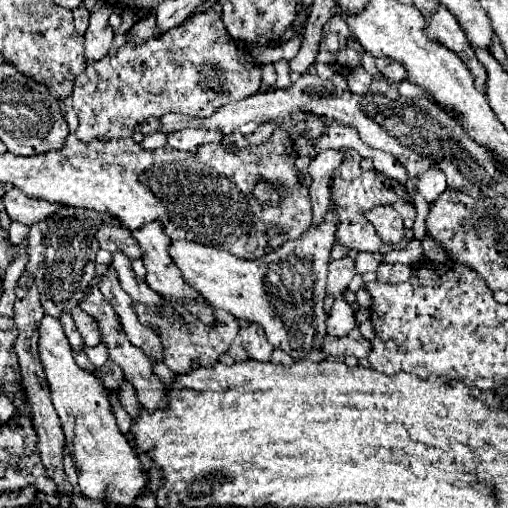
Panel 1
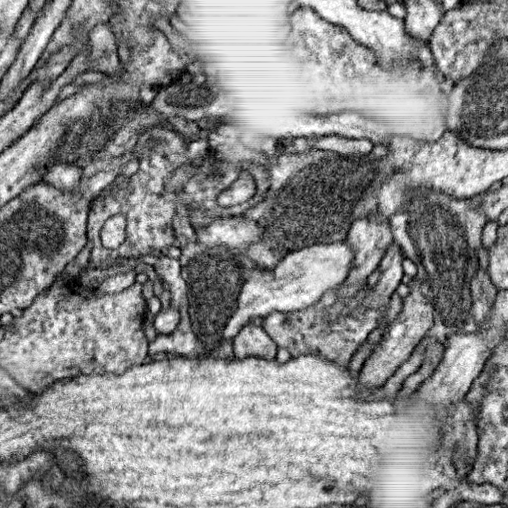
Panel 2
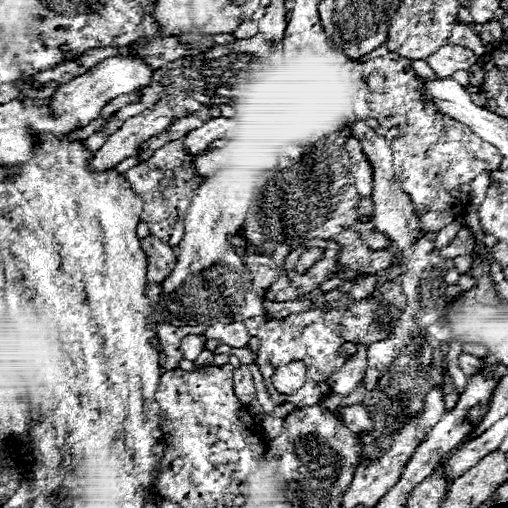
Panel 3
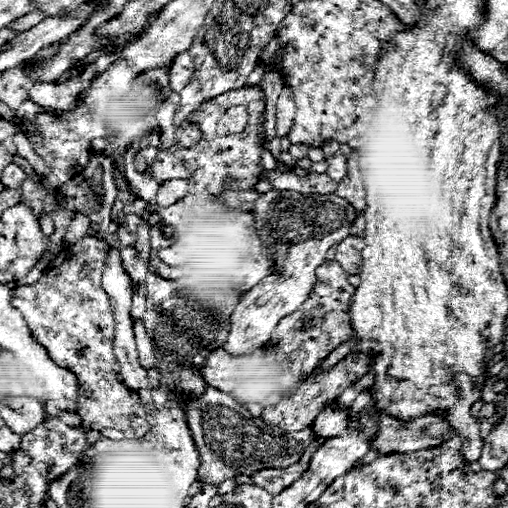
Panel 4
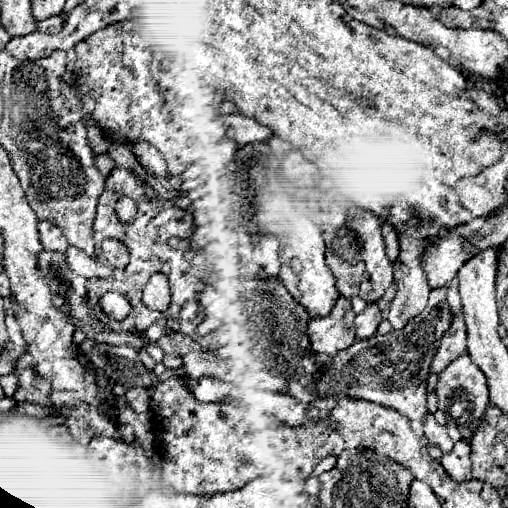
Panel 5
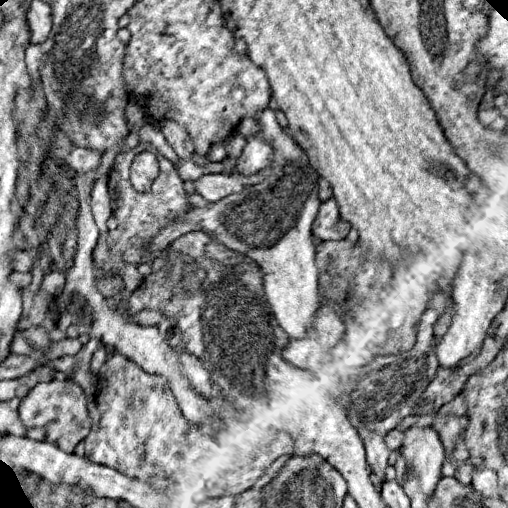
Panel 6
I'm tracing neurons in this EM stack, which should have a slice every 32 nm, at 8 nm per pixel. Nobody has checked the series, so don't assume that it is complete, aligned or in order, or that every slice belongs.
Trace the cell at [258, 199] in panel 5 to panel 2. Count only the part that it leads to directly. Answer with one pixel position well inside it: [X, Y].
[223, 287]

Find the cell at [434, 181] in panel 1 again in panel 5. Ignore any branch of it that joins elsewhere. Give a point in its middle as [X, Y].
[51, 237]

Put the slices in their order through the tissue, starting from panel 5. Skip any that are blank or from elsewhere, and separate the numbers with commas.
5, 4, 2, 3, 6, 1

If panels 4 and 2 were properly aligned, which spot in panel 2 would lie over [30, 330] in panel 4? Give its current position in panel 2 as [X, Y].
[334, 26]

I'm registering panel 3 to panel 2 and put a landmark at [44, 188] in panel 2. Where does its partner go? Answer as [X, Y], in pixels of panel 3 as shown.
[356, 442]

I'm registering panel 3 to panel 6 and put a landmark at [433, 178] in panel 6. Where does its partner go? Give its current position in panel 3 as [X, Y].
[35, 231]

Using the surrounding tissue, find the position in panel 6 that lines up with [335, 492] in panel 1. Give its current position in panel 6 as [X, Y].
[382, 51]

